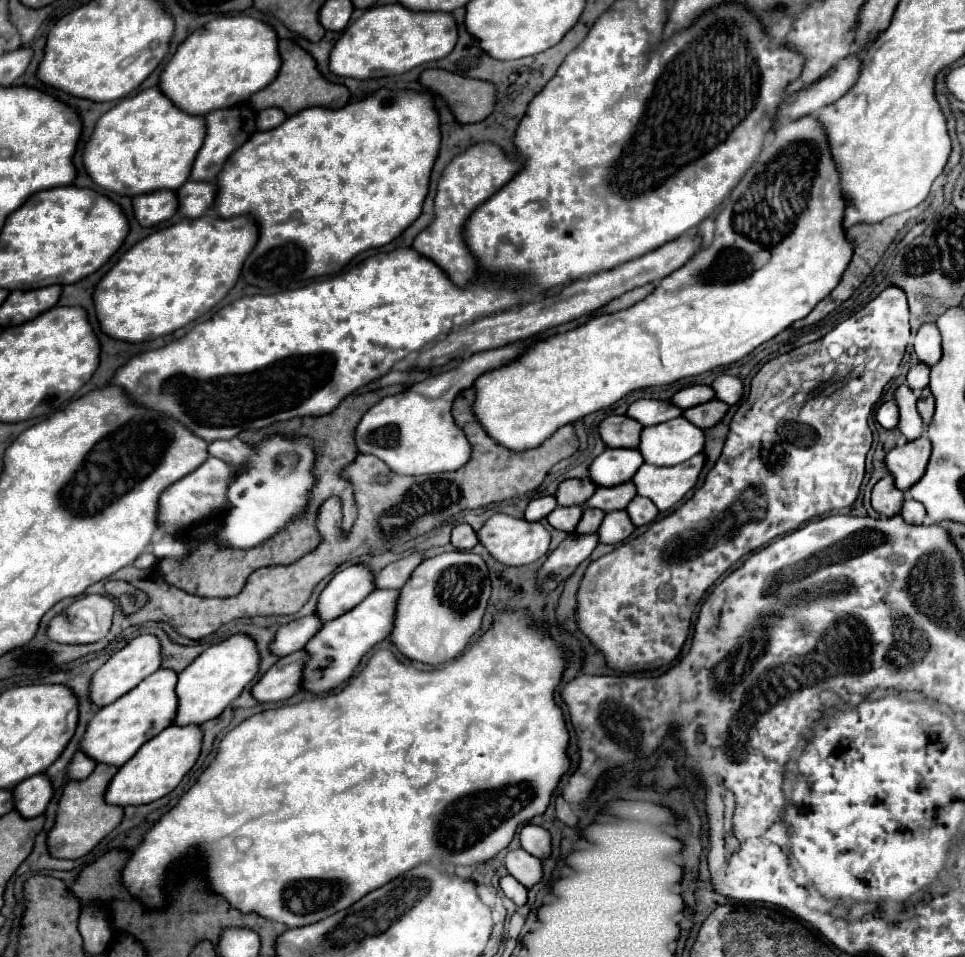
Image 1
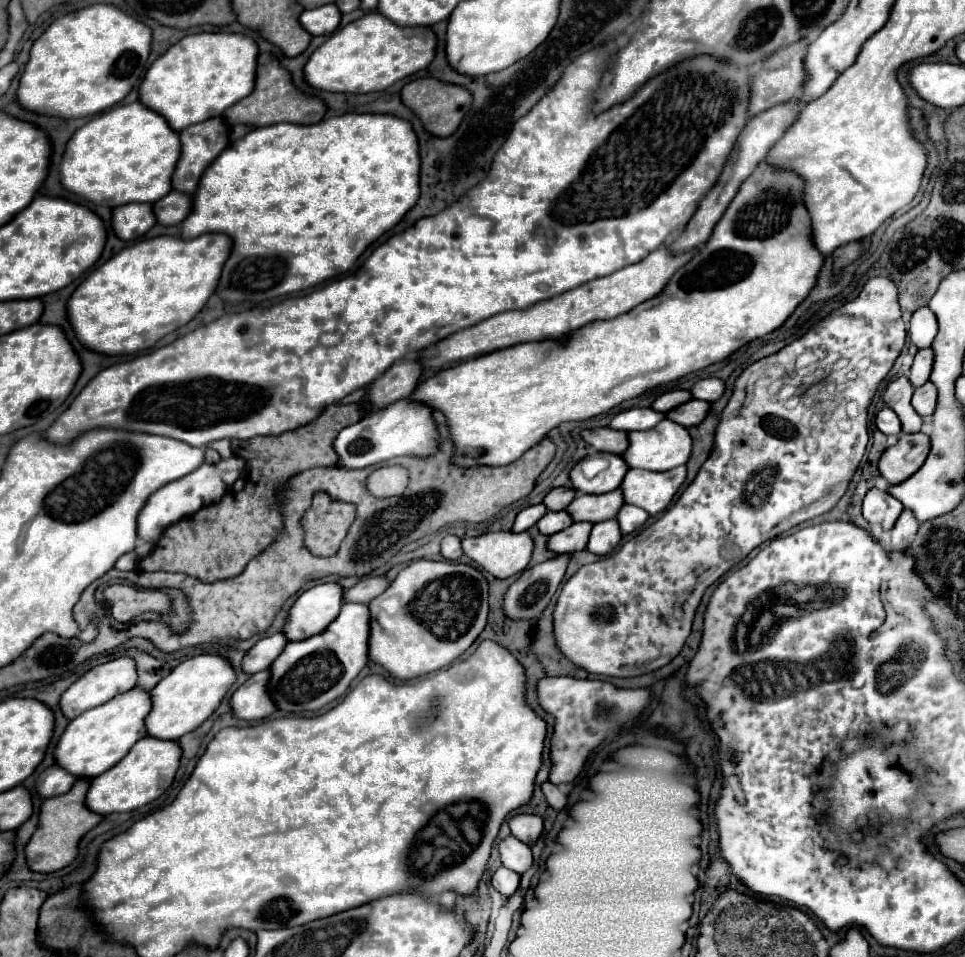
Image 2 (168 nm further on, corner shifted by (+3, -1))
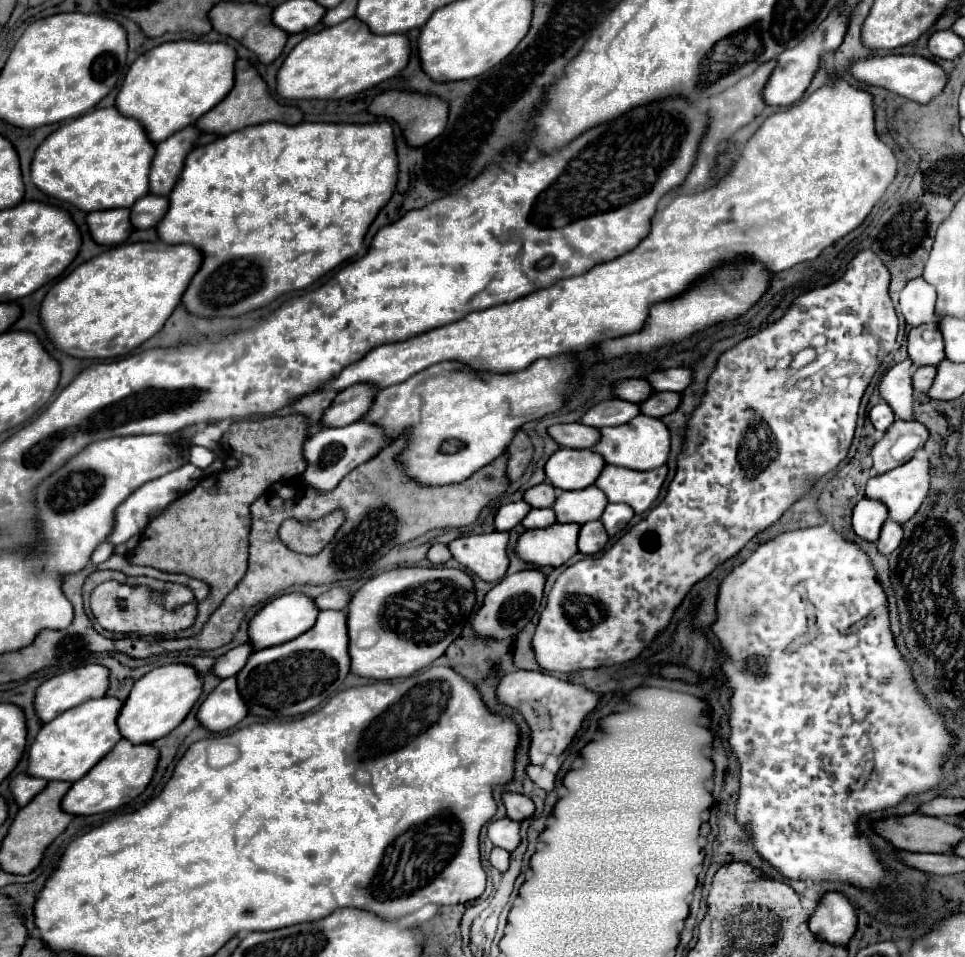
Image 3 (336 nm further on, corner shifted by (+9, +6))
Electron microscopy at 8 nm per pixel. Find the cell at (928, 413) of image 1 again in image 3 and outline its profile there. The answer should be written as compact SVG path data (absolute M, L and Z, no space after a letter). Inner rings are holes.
M921 366L913 374L913 388L927 392L931 386L931 378L935 378L935 366Z

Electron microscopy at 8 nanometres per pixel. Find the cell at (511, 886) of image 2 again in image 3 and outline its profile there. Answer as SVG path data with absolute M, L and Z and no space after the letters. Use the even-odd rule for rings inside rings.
M493 848L493 850L491 850L491 864L493 864L497 870L505 872L507 866L509 866L509 852L507 852L507 850L501 850L501 848Z

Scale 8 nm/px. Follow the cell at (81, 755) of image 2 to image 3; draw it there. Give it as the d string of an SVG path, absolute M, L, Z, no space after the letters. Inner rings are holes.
M103 696L99 700L89 700L81 706L75 706L59 714L55 720L43 724L43 728L27 750L25 774L33 778L43 778L47 782L75 782L83 778L121 740L121 734L117 730L117 714L121 706L123 702L119 702L117 698Z

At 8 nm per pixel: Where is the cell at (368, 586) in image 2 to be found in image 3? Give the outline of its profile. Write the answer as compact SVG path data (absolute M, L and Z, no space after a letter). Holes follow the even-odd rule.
M331 588L315 598L319 610L345 610L349 602L349 592L345 588Z

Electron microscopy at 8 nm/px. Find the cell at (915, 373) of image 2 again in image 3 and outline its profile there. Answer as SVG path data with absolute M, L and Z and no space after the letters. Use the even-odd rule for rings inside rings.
M935 322L911 328L907 346L909 346L909 358L917 366L937 366L945 358L943 338Z

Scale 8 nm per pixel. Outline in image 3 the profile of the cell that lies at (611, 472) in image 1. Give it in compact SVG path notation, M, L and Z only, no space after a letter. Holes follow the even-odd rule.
M559 448L545 464L547 482L559 490L581 490L595 482L605 462L591 450Z

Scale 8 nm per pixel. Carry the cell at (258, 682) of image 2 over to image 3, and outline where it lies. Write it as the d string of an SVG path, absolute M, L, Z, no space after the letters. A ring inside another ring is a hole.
M235 678L221 680L197 710L199 724L209 732L225 732L237 726L245 716L247 706L237 692Z

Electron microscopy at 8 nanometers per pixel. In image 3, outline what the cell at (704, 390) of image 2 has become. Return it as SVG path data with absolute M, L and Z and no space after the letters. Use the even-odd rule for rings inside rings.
M667 368L667 370L655 370L645 376L645 380L651 384L653 390L663 392L681 392L691 384L691 370L687 368Z

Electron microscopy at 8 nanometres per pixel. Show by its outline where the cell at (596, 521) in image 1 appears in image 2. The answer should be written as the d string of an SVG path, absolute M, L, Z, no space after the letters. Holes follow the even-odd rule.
M587 521L573 523L563 533L555 533L553 537L549 537L549 549L553 553L575 553L575 551L581 551L581 549L587 547L591 529L593 529L593 523L587 523Z

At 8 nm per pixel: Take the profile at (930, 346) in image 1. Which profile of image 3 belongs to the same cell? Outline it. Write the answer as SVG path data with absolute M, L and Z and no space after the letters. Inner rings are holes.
M921 276L911 278L899 296L901 314L909 326L921 326L935 316L935 288Z

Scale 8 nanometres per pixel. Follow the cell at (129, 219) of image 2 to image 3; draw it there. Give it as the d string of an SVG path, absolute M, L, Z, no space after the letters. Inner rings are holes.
M107 210L107 214L87 214L85 218L93 242L101 246L123 244L133 226L129 222L129 210Z

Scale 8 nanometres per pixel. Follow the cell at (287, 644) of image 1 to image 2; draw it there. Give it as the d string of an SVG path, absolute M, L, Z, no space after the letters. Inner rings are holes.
M283 631L259 639L259 641L249 649L249 653L245 655L245 659L243 659L243 669L245 669L247 673L259 673L259 671L263 671L263 669L269 669L271 663L283 653L283 649L285 649L287 643L289 643L289 639L285 637Z

